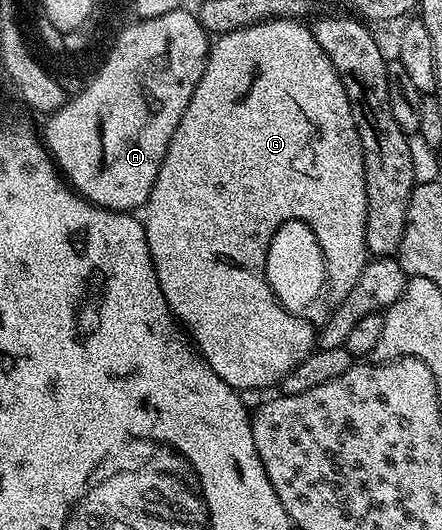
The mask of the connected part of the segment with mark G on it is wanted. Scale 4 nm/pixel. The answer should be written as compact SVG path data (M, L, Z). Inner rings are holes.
M270 19L267 23L255 23L219 36L211 44L204 72L194 89L194 97L190 97L190 105L186 105L186 113L182 113L182 121L178 121L174 137L170 137L170 145L158 169L154 189L150 189L150 197L142 211L142 222L146 241L150 245L150 257L154 261L156 276L168 302L168 308L176 316L181 328L190 336L196 350L204 356L210 369L214 369L214 373L218 373L218 377L222 377L226 385L235 387L239 392L246 389L264 391L268 387L275 388L280 380L286 377L286 373L290 373L290 369L294 369L294 365L298 365L300 359L306 358L318 343L317 328L312 328L299 314L285 309L267 283L264 266L267 263L267 249L275 231L291 219L305 222L313 230L324 254L327 290L332 290L333 300L339 301L346 297L346 293L350 293L350 289L354 289L358 277L362 277L362 269L370 262L366 245L367 208L364 154L358 129L354 125L354 113L350 109L346 89L330 57L322 53L322 45L318 45L318 41L312 35L311 26L294 19Z

